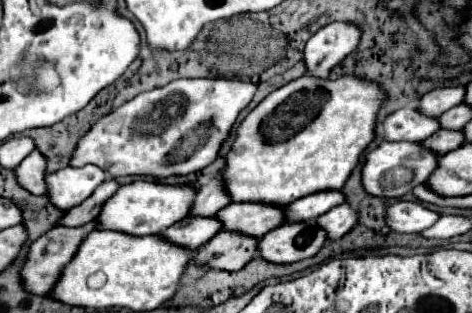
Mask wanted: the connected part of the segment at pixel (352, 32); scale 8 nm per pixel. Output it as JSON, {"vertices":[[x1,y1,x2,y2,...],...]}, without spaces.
{"vertices":[[334,21,322,27,310,37,304,49,308,75,328,77,330,69,358,47,360,37,360,25,354,25,350,21]]}

